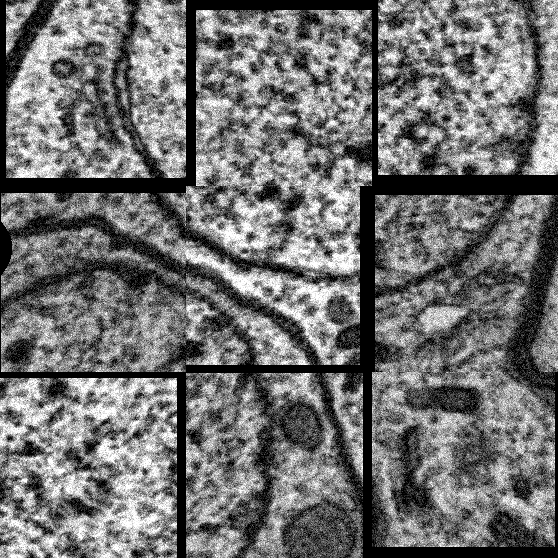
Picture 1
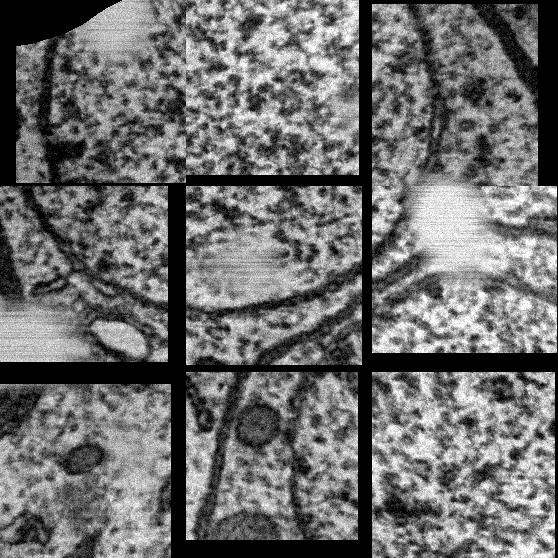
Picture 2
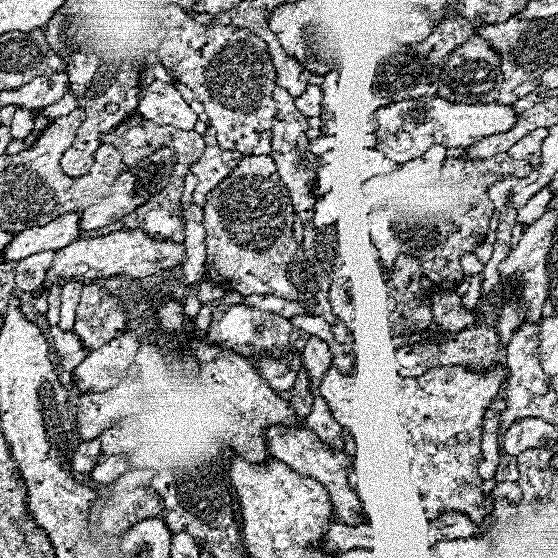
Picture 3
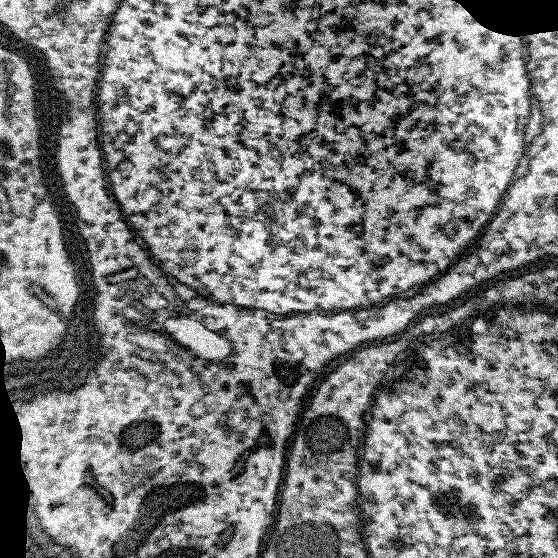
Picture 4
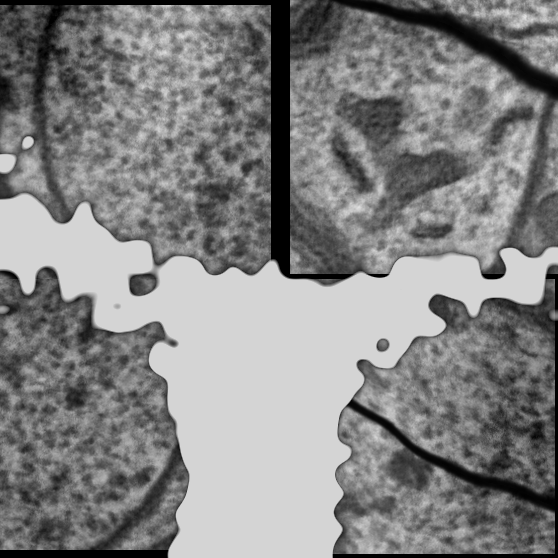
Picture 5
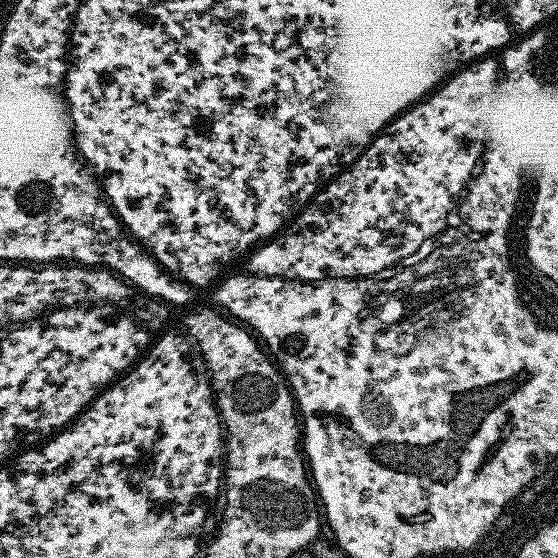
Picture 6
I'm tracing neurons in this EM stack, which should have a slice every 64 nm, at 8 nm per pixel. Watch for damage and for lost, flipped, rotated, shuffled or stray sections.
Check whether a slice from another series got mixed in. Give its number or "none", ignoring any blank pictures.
3

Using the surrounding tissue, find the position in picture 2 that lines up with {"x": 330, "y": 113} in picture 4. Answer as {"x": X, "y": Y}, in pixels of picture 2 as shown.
{"x": 245, "y": 107}

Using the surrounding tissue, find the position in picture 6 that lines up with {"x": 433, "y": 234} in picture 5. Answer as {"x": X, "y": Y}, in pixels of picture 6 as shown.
{"x": 413, "y": 521}

